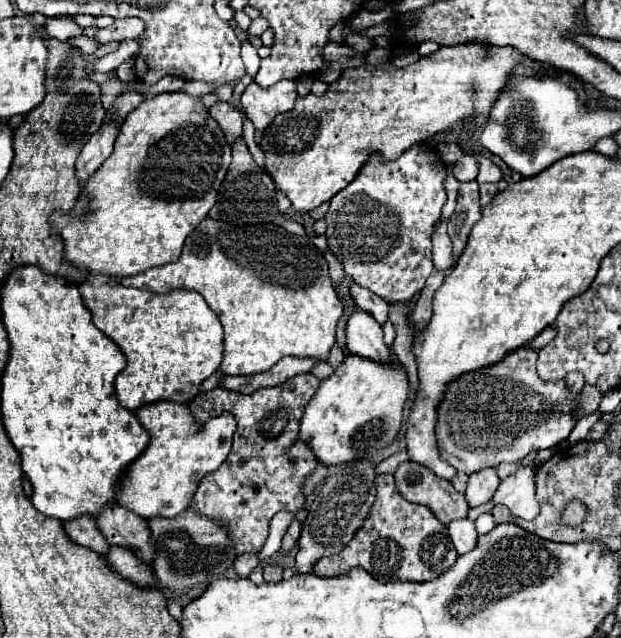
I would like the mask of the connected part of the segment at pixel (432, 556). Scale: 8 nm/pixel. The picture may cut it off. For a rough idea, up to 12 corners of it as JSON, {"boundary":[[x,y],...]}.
{"boundary":[[377,475],[375,503],[341,553],[379,581],[429,581],[457,559],[445,525]]}

